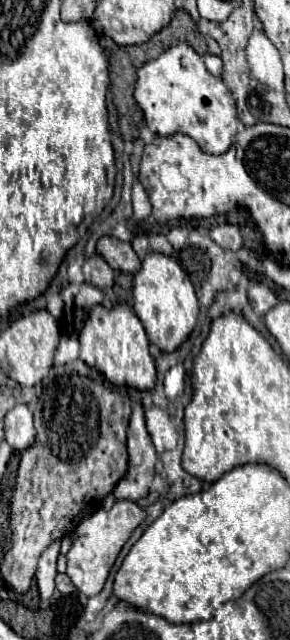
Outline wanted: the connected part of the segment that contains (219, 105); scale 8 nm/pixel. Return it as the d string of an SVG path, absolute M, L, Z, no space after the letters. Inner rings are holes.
M185 41L167 49L137 71L135 101L143 109L145 123L155 135L189 135L205 153L225 153L237 135L239 119L231 91L221 77L215 77L207 71L203 57L197 55Z

